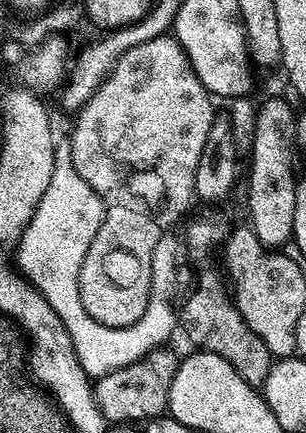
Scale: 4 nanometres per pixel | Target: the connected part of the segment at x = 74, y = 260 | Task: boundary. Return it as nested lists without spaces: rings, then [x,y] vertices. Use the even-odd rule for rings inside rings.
[[[55,145],[52,180],[48,180],[48,190],[26,223],[16,247],[16,266],[23,279],[37,290],[50,274],[66,274],[66,282],[70,282],[70,274],[77,274],[86,242],[90,242],[94,226],[101,224],[103,213],[102,199],[76,172],[69,145]]]

